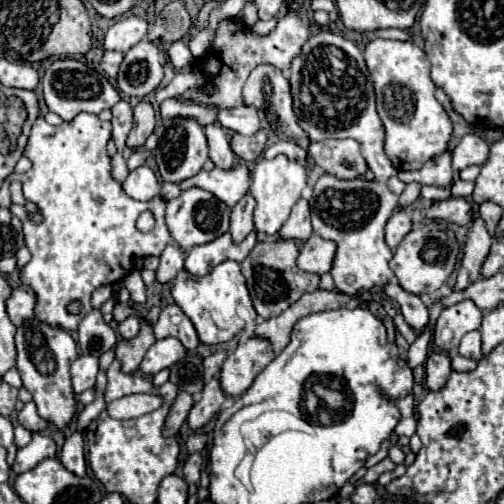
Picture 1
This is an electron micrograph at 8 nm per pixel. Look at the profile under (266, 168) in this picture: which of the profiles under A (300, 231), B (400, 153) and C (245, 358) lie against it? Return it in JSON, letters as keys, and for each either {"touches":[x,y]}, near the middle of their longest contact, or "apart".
{"A":{"touches":[290,212]},"B":"apart","C":"apart"}

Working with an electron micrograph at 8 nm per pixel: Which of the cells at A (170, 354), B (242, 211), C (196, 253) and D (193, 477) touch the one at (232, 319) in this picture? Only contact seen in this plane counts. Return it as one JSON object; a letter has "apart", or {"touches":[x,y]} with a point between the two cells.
{"A":"apart","B":"apart","C":{"touches":[211,270]},"D":"apart"}

